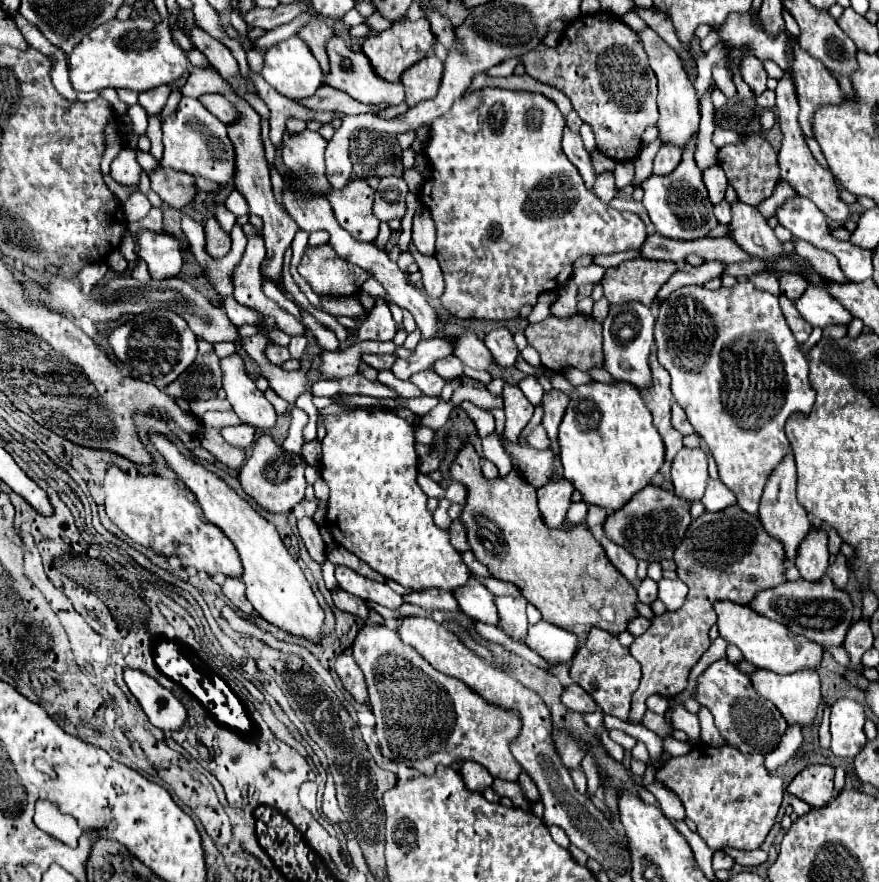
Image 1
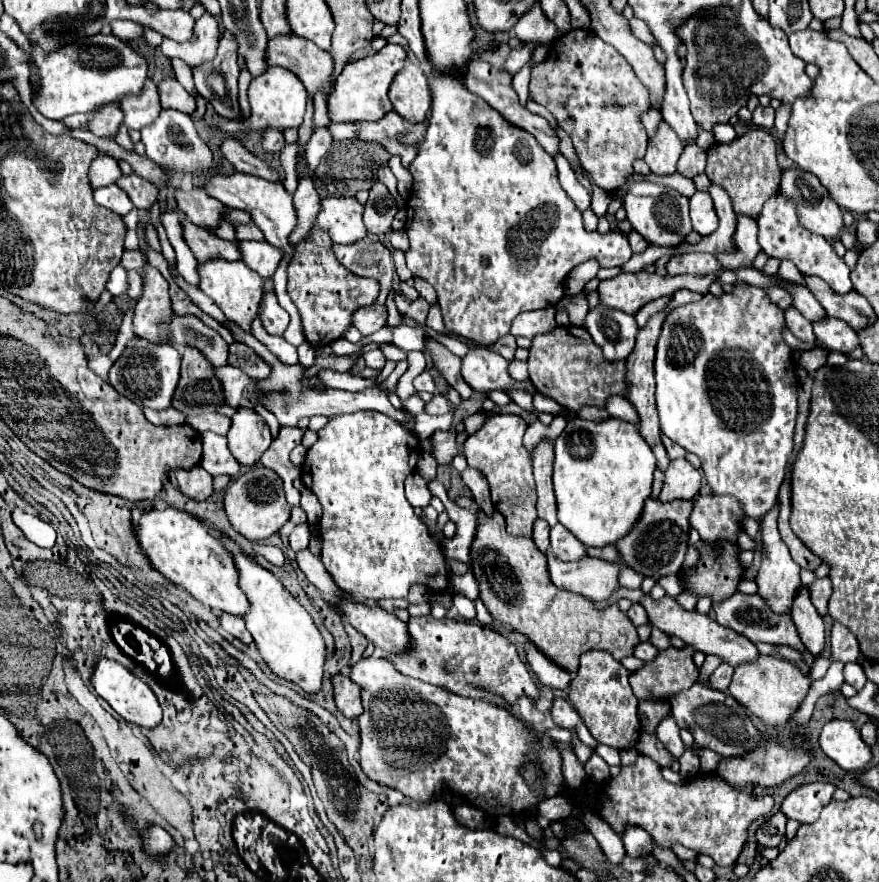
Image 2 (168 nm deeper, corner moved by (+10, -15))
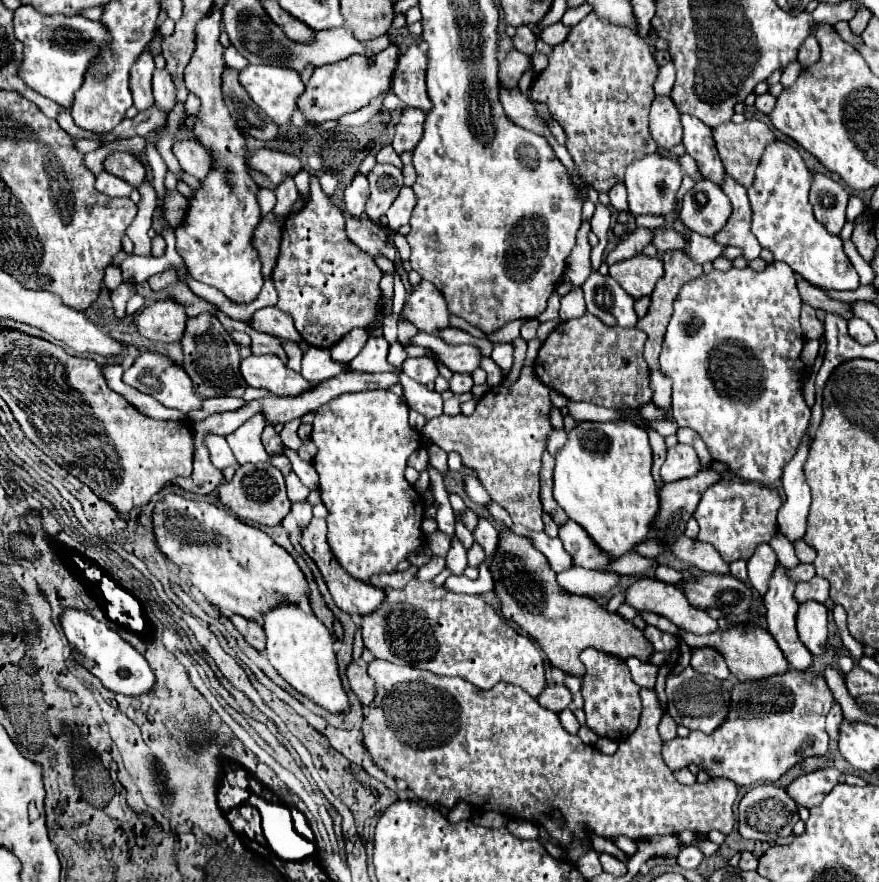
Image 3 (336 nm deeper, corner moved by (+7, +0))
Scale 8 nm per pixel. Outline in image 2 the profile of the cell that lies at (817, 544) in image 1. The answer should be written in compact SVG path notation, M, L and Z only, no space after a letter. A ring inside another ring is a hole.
M801 589L797 593L797 599L793 601L793 609L791 609L791 619L805 649L813 657L821 655L825 649L825 623L817 613L817 609L813 607L807 589Z

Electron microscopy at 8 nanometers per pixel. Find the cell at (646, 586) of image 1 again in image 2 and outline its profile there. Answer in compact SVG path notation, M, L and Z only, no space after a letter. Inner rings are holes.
M633 603L633 607L629 609L627 615L629 615L629 619L631 619L631 623L633 623L635 627L649 623L649 619L647 619L647 615L645 615L645 609L643 609L639 603Z

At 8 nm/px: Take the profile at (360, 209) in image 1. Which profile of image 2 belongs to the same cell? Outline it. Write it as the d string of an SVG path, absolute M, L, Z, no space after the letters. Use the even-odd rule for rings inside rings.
M327 197L321 201L323 211L317 215L313 231L329 231L333 243L353 243L367 237L363 225L363 205L355 197Z

